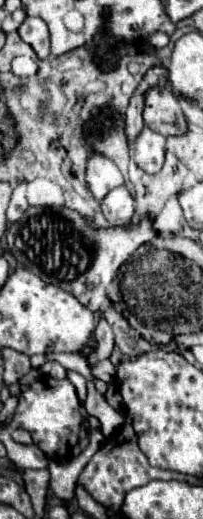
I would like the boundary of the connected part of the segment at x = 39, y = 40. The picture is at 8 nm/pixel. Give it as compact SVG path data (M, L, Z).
M26 17L18 27L18 35L36 51L38 59L46 59L50 55L50 33L40 17Z

